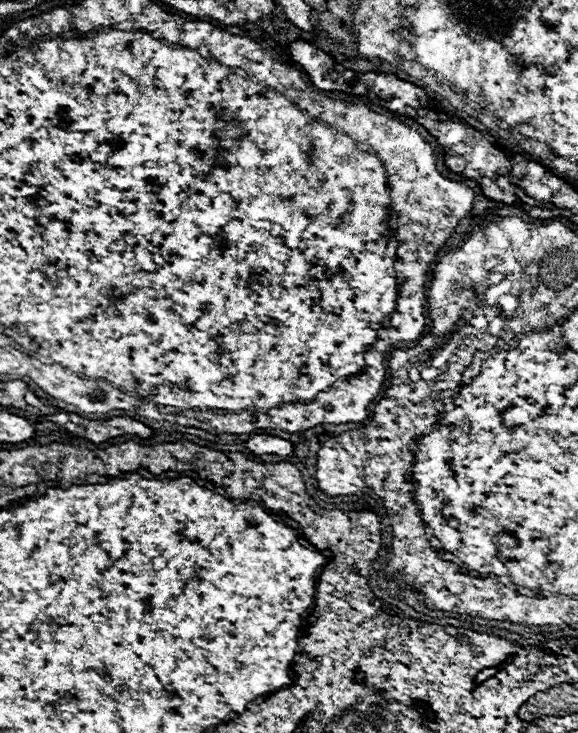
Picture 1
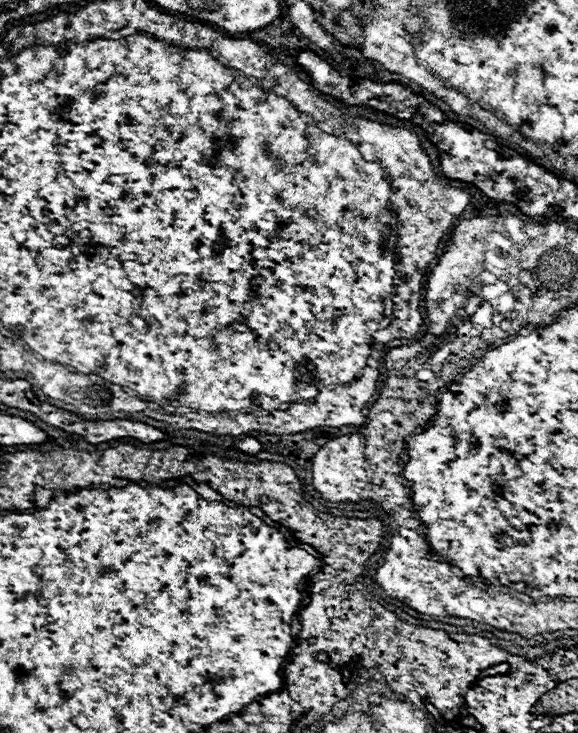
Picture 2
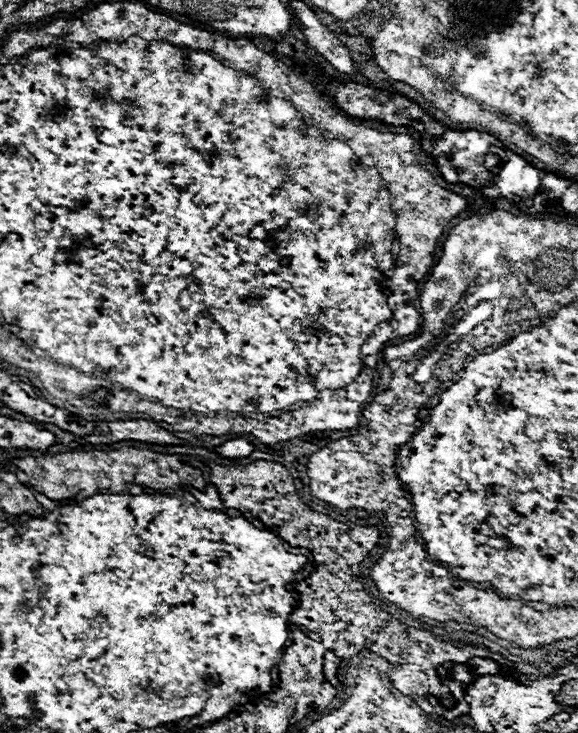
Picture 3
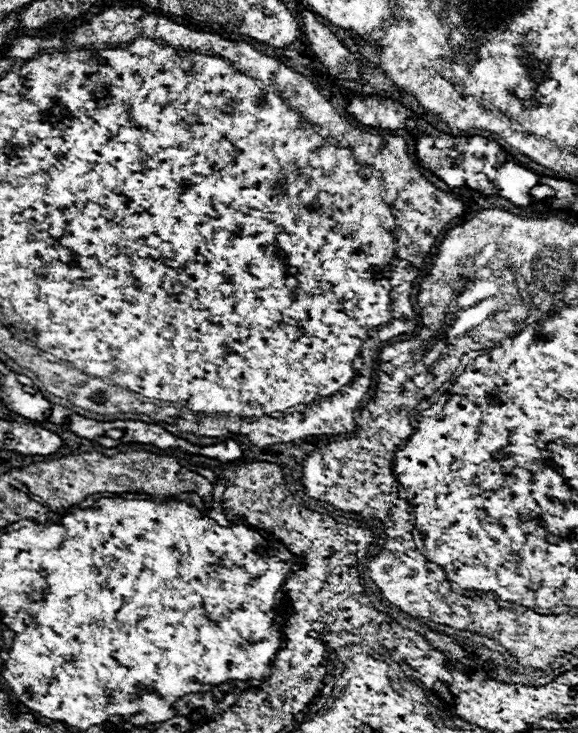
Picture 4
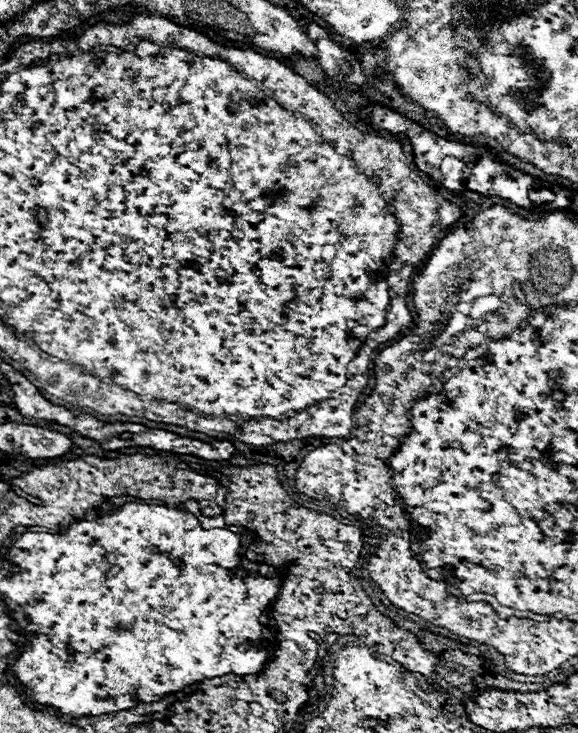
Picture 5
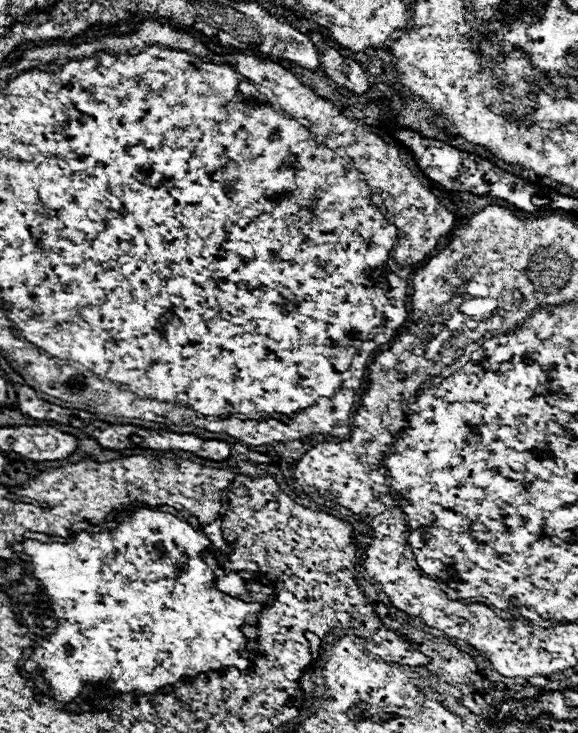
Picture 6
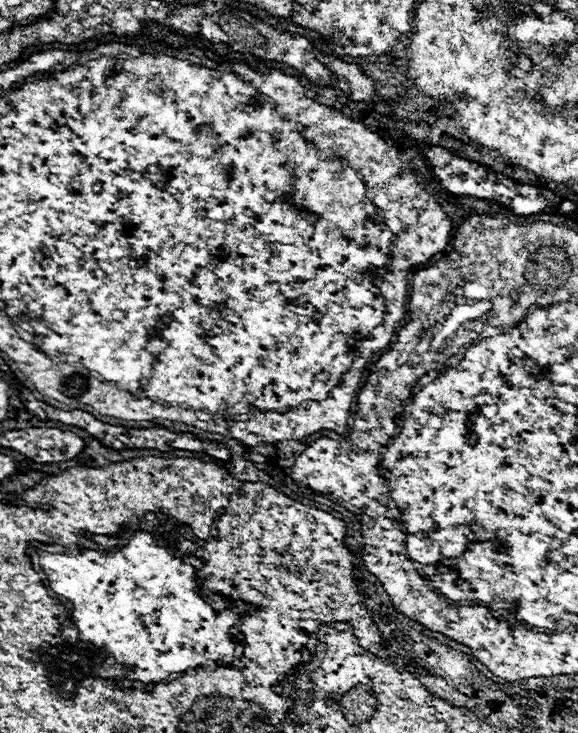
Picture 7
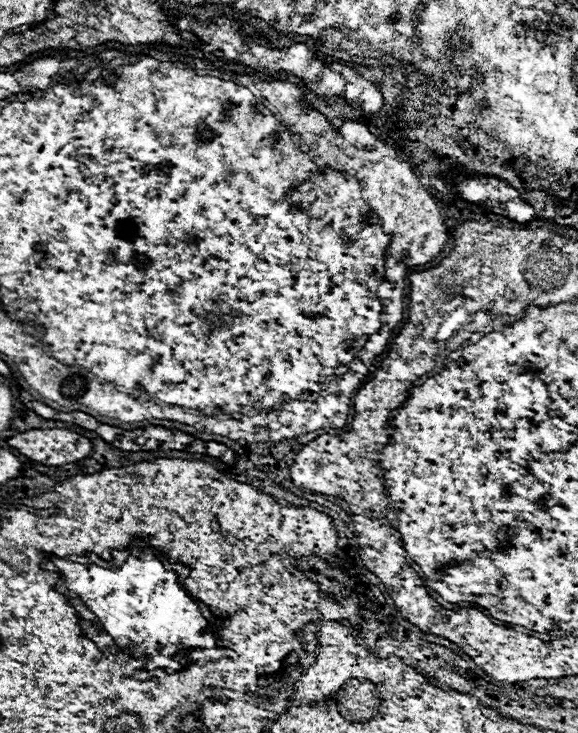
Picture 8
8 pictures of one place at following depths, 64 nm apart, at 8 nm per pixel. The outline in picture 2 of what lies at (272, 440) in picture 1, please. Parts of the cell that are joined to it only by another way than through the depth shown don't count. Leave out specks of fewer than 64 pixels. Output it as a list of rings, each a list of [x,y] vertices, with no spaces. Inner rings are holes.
[[[246,438],[246,440],[242,440],[242,442],[238,442],[238,444],[234,444],[236,448],[240,448],[242,452],[246,452],[246,454],[258,454],[258,452],[262,452],[262,442],[258,440],[258,438]]]

